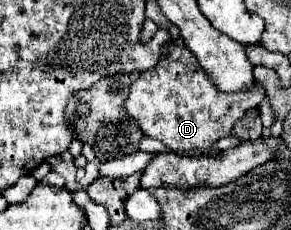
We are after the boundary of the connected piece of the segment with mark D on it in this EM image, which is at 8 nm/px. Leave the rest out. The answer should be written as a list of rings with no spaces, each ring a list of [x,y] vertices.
[[[170,40],[164,48],[162,48],[162,58],[158,60],[158,64],[146,72],[142,72],[138,76],[138,80],[134,80],[130,84],[130,94],[126,98],[126,102],[122,104],[122,110],[128,118],[132,118],[138,128],[142,130],[144,136],[156,138],[160,140],[168,150],[172,152],[188,152],[188,150],[202,150],[202,154],[206,156],[218,156],[220,152],[214,150],[212,146],[222,138],[228,136],[234,128],[234,124],[254,106],[258,106],[264,98],[264,88],[258,82],[252,82],[246,90],[240,92],[222,92],[218,90],[218,86],[212,82],[212,78],[208,76],[208,72],[200,66],[198,58],[186,48],[186,46],[178,46],[174,40]]]

